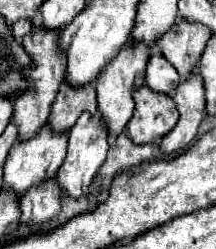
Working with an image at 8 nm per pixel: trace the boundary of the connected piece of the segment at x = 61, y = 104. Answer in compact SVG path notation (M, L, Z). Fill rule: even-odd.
M70 85L60 87L60 93L54 101L48 127L54 133L66 133L74 127L76 119L84 113L96 113L96 91L94 85L86 85L84 89L72 89Z

